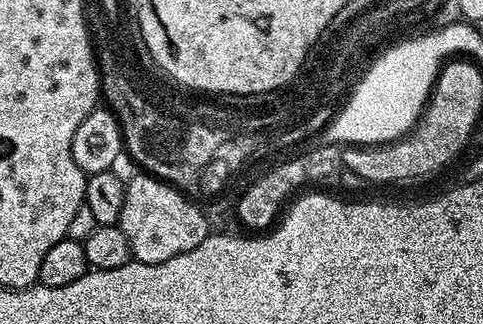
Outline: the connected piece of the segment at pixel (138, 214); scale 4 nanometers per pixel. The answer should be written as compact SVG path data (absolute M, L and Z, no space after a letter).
M146 173L125 182L125 204L121 204L121 216L117 225L129 240L131 257L141 264L161 264L189 252L201 244L209 233L207 216L202 205L196 204L182 190Z

